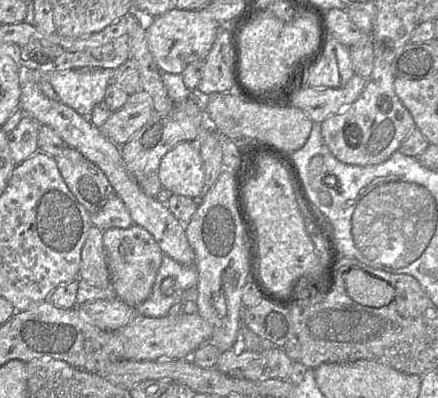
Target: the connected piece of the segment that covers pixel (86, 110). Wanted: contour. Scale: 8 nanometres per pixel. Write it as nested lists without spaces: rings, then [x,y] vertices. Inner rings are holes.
[[[19,67],[20,87],[22,83],[38,84],[47,79],[58,100],[83,117],[88,117],[93,108],[103,101],[112,76],[112,69],[78,68],[44,72]]]

